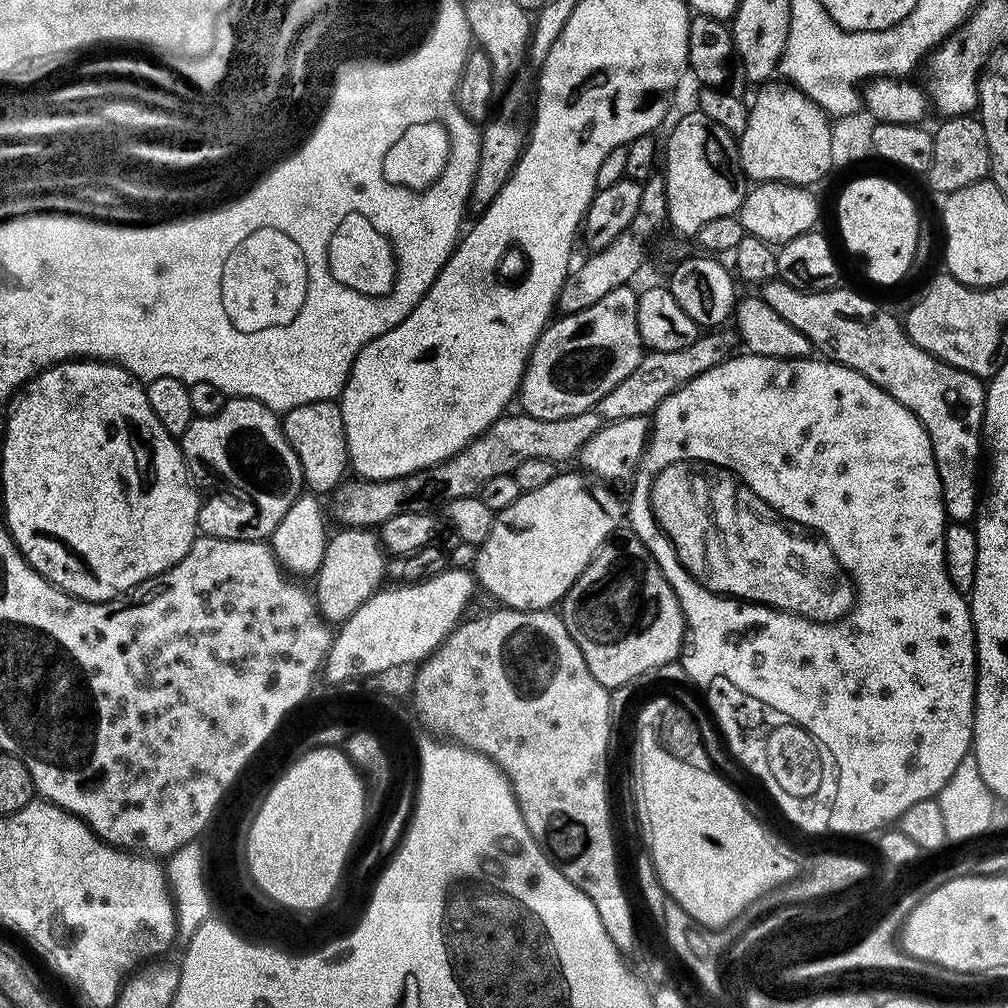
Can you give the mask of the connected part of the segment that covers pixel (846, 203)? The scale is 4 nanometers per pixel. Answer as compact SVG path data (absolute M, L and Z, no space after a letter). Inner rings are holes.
M880 176L852 180L836 204L836 216L840 219L840 236L845 246L864 259L874 283L896 284L911 270L916 243L920 240L920 216L906 189Z

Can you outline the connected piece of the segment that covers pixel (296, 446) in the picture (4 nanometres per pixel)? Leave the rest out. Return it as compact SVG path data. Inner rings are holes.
M336 400L310 402L294 410L283 413L282 427L290 450L300 463L307 491L312 494L335 493L345 479L344 471L349 471L346 426L342 422L342 410Z

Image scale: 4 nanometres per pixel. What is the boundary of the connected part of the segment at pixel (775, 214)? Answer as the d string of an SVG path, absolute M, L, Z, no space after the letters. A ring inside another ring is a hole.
M766 180L749 187L739 210L739 218L747 235L762 238L773 246L783 246L802 234L813 231L820 220L820 204L815 191L799 184L783 184Z

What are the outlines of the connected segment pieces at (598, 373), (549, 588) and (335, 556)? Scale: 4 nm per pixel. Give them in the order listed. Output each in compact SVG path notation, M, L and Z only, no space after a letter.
M628 284L616 287L590 308L561 315L549 323L532 348L520 384L518 404L525 415L557 421L588 412L634 372L644 355L644 347L637 326L639 293L631 288Z
M561 471L550 482L546 482L546 486L521 492L516 501L506 506L506 510L495 513L489 536L478 548L474 576L479 587L485 588L494 599L501 600L499 603L503 607L539 612L559 605L599 548L617 531L621 523L619 520L622 520L622 504L608 489L611 487L599 479L589 479L587 475L576 472Z
M344 526L339 530L341 532L332 532L327 537L325 558L314 576L316 607L329 622L343 622L351 618L354 610L361 608L372 593L385 583L384 576L386 580L386 549L379 535L367 528Z

